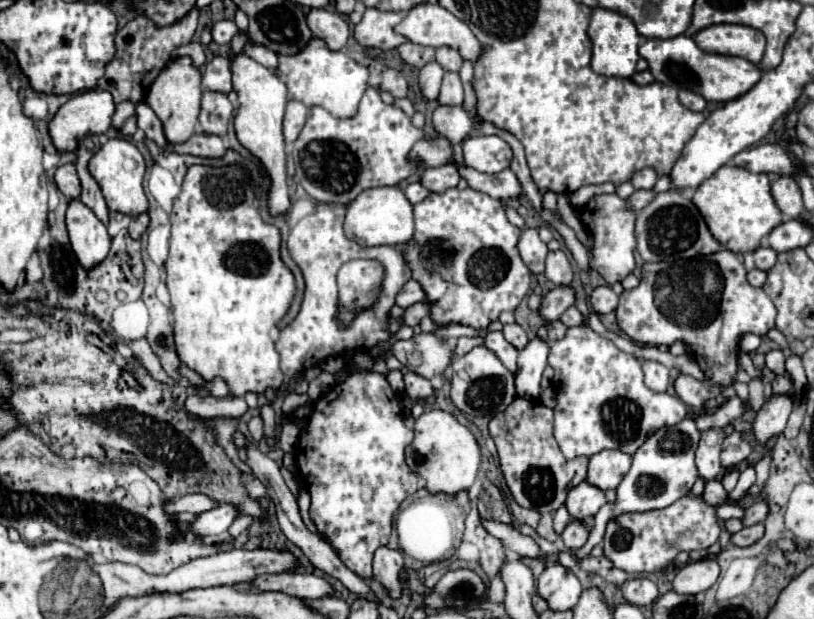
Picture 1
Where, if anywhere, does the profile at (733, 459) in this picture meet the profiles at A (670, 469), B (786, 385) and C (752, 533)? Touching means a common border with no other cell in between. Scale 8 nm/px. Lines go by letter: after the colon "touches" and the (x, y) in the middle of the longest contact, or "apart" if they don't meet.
A: apart
B: apart
C: apart

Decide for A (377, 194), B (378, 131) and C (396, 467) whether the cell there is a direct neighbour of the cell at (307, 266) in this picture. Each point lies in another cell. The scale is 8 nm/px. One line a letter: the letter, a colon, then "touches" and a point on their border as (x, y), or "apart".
A: touches (356, 241)
B: touches (336, 203)
C: touches (360, 350)

